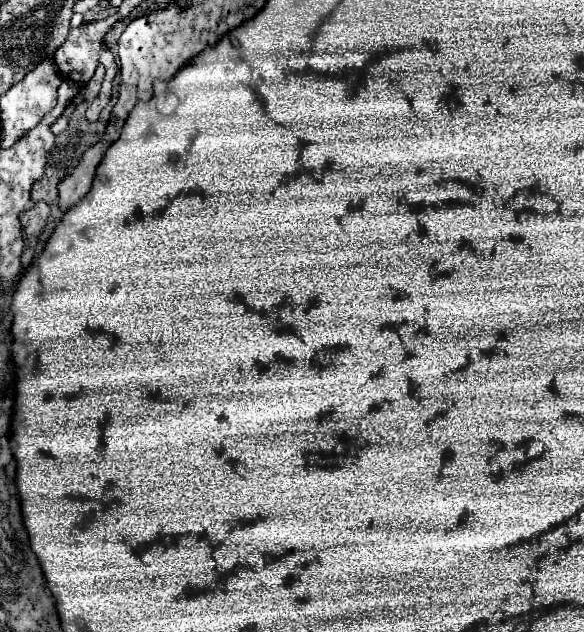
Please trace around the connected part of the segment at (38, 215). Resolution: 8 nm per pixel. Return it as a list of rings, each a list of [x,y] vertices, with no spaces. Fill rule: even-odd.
[[[36,202],[30,210],[26,210],[22,214],[22,232],[24,232],[24,252],[22,252],[22,266],[28,268],[34,256],[34,248],[38,244],[38,236],[40,232],[46,228],[46,220],[48,220],[50,208],[46,202]]]

